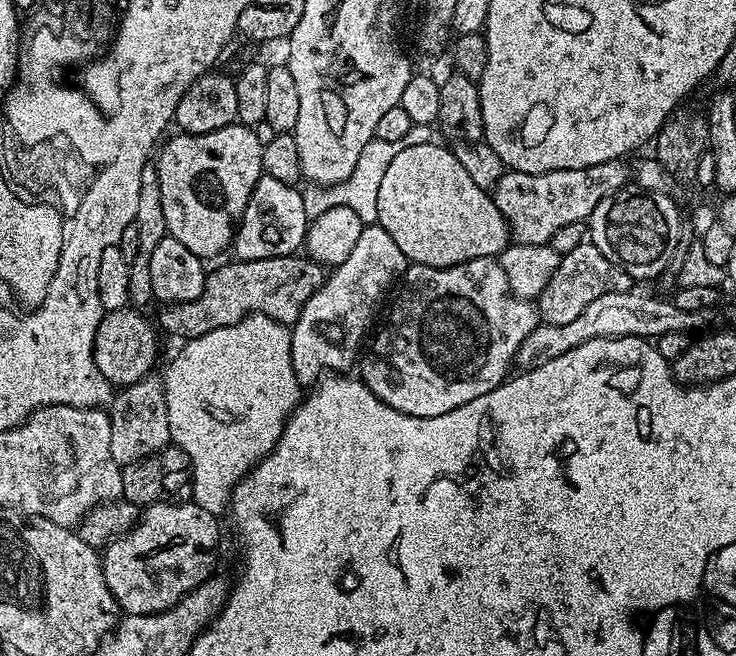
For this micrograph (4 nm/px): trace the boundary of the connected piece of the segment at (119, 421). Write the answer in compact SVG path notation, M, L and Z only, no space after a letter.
M156 374L145 376L137 384L121 387L112 399L110 415L110 454L114 454L114 462L122 466L139 464L157 456L163 448L172 444L164 397L164 380L156 377Z

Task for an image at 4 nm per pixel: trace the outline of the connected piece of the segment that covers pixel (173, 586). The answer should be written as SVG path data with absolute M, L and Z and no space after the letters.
M165 502L149 504L140 513L140 523L134 525L117 540L111 540L103 549L106 586L120 603L121 613L130 616L158 614L170 610L181 598L193 592L198 585L213 575L216 556L212 551L220 540L220 524L217 513L198 506L195 502Z

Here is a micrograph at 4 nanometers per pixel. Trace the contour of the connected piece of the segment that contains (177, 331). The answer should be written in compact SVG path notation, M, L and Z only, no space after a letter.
M307 254L275 256L261 260L233 259L232 264L224 264L207 273L204 278L204 289L198 298L181 304L166 304L159 310L158 324L172 336L181 336L187 342L210 330L222 326L234 326L242 318L262 314L274 318L274 322L292 326L302 314L303 307L315 291L323 286L326 277L324 265Z

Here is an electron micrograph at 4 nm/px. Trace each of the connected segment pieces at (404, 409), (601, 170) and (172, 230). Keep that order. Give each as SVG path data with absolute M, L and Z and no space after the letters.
M480 257L449 268L409 263L399 288L388 321L381 326L368 357L366 352L359 361L358 376L379 400L402 414L446 414L466 402L474 402L474 398L482 398L482 394L490 394L490 390L509 379L526 334L541 323L537 305L512 293L499 261L492 258Z
M623 159L611 160L610 162L602 162L598 166L586 166L585 168L579 168L578 170L554 170L553 172L543 172L541 176L538 174L526 174L525 172L518 172L515 170L505 171L504 177L496 183L496 187L491 189L491 198L494 203L497 204L498 210L504 216L506 223L508 224L508 231L511 239L517 244L547 244L554 238L554 233L557 230L562 230L562 226L570 226L571 224L579 224L587 221L591 216L594 206L598 206L598 202L602 202L602 198L606 198L612 192L616 192L619 188L625 187L630 180L630 168L628 168Z
M237 122L210 134L175 134L163 141L164 149L162 144L160 157L158 152L154 160L162 190L162 214L166 214L168 235L178 238L190 254L209 258L233 247L236 226L264 170L264 145L256 132L255 127Z

